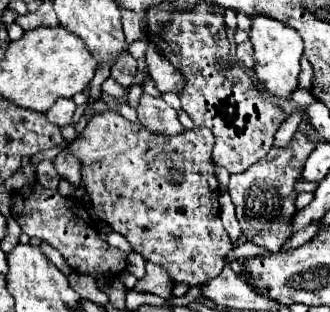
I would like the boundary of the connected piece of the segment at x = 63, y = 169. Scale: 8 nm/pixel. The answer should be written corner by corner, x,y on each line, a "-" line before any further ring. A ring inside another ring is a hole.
60,152
52,162
54,162
56,172
60,174
60,178
68,180
74,186
80,184
80,162
76,162
76,158
72,158
72,154

